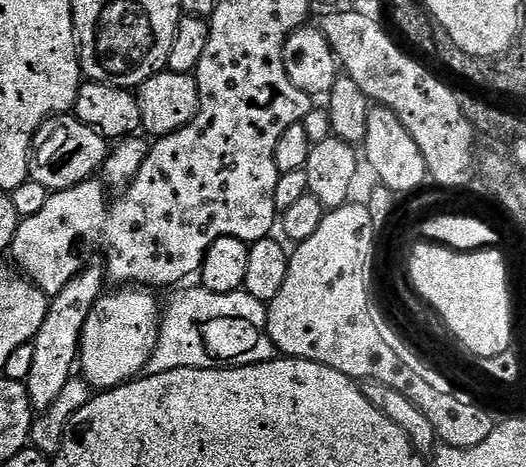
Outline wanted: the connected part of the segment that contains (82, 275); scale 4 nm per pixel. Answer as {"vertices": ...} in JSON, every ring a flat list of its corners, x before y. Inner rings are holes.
{"vertices":[[102,267,91,268,79,273,56,294,50,303,50,310,44,325,34,337,34,364,33,370,29,370,25,381,29,390,31,406,36,413,42,414,57,402,61,390,72,380,79,363,79,343,83,337,85,324,89,318,93,306,104,295,105,272],[75,371,75,372,74,372]]}

